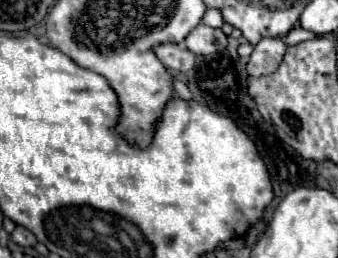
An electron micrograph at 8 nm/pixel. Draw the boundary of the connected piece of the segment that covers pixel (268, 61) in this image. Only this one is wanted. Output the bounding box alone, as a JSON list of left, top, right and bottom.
[248,37,286,77]

